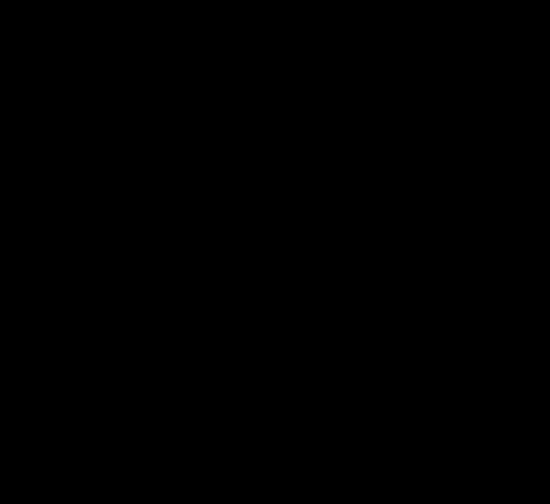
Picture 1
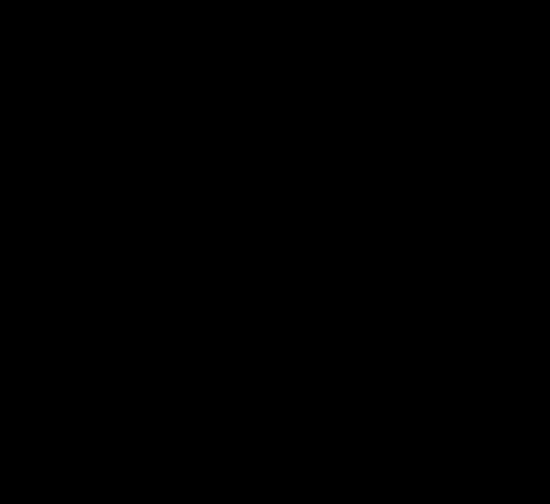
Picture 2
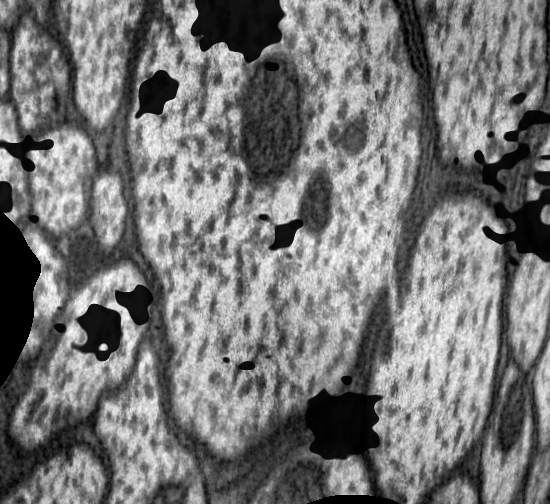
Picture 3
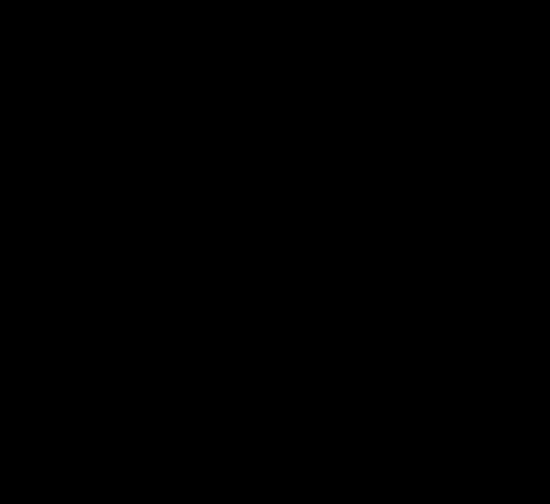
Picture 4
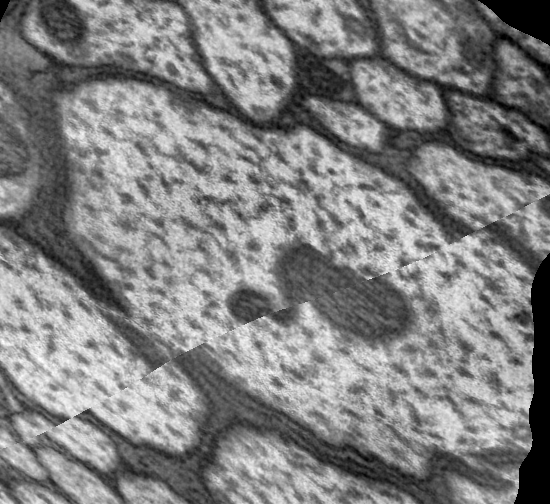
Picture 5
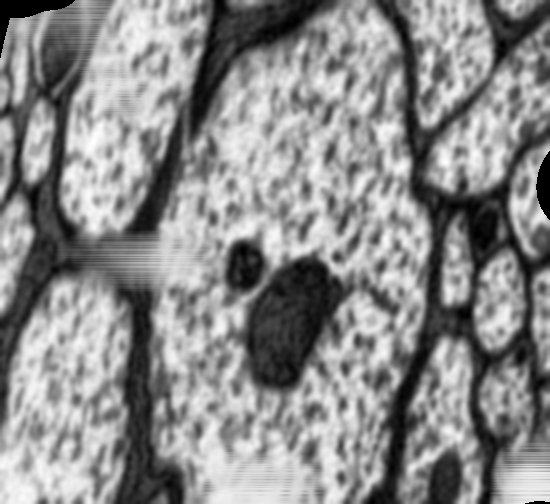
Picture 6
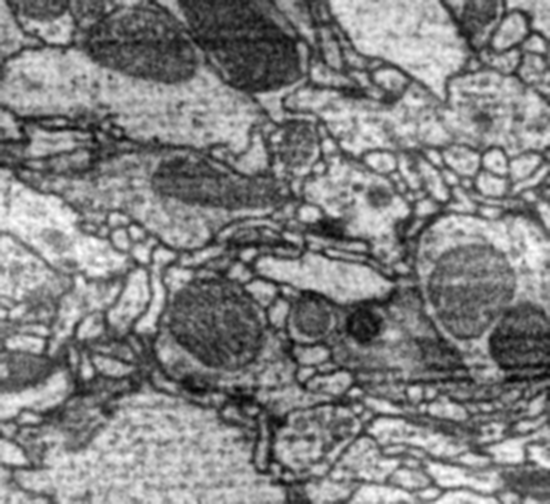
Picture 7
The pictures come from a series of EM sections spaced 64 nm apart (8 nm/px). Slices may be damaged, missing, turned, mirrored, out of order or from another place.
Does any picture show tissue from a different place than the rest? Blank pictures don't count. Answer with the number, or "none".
7

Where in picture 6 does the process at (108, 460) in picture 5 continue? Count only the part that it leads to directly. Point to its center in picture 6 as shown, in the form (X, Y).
(37, 150)

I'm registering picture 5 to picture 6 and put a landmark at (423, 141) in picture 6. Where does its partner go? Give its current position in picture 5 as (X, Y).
(212, 97)

